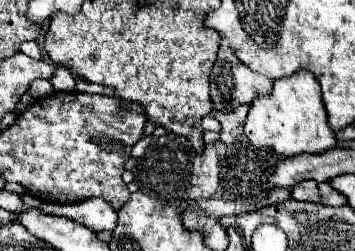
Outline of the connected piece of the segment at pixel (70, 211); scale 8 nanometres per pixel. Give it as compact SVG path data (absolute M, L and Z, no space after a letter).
M89 198L89 200L83 200L83 202L75 202L75 204L47 202L47 204L41 206L41 210L47 212L47 214L67 216L67 218L87 226L93 232L113 230L115 224L117 224L117 212L103 198Z

